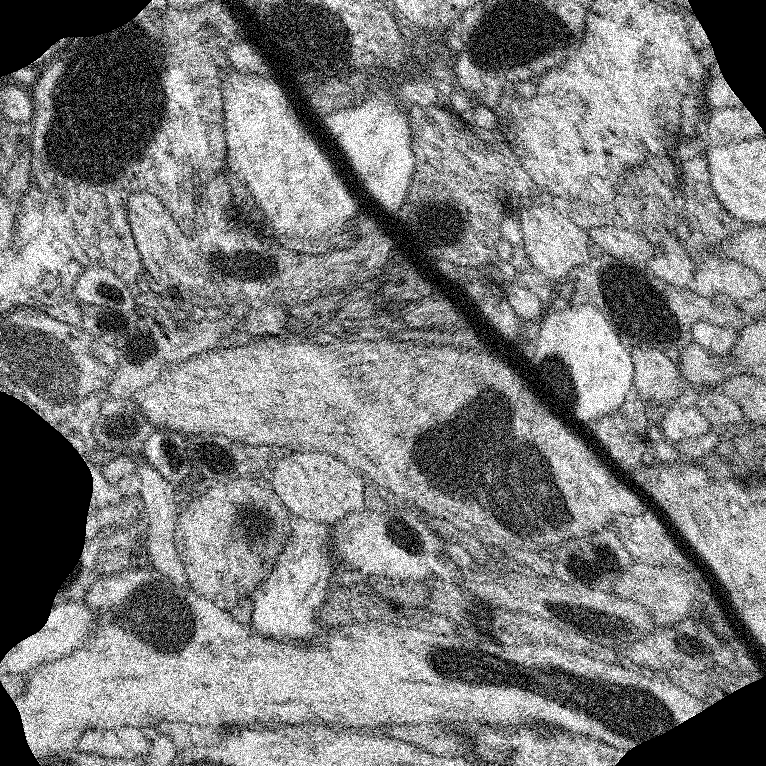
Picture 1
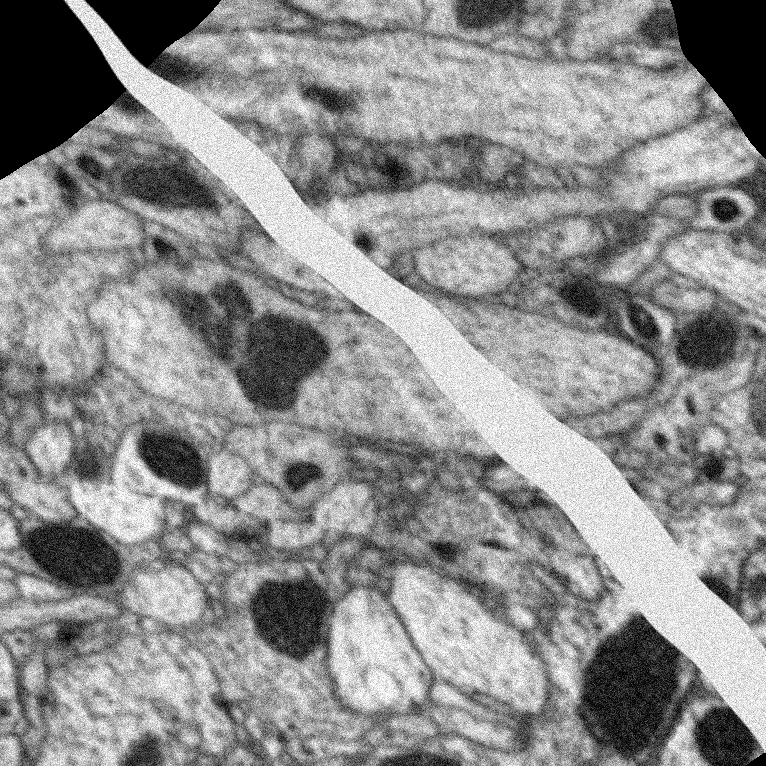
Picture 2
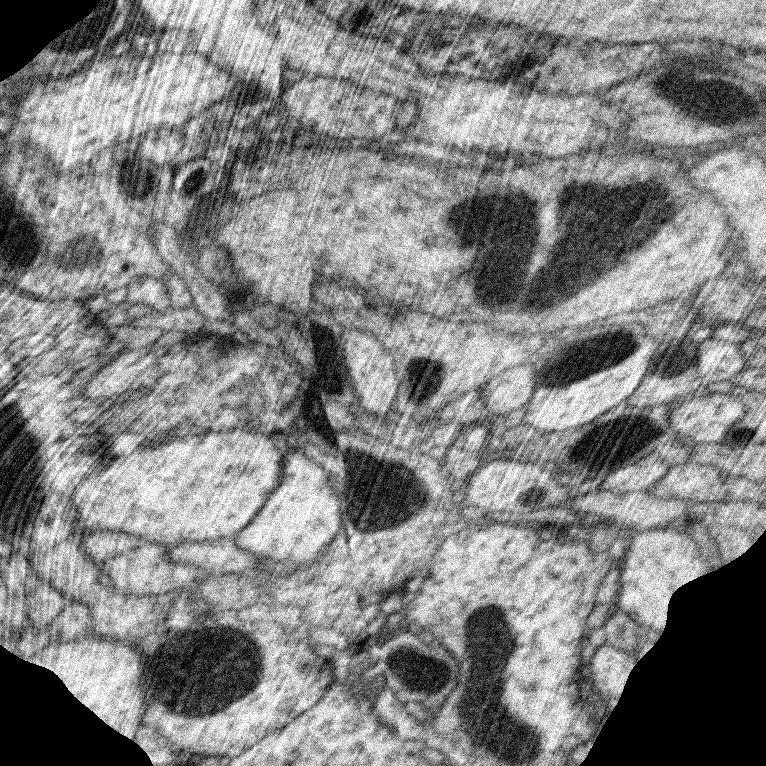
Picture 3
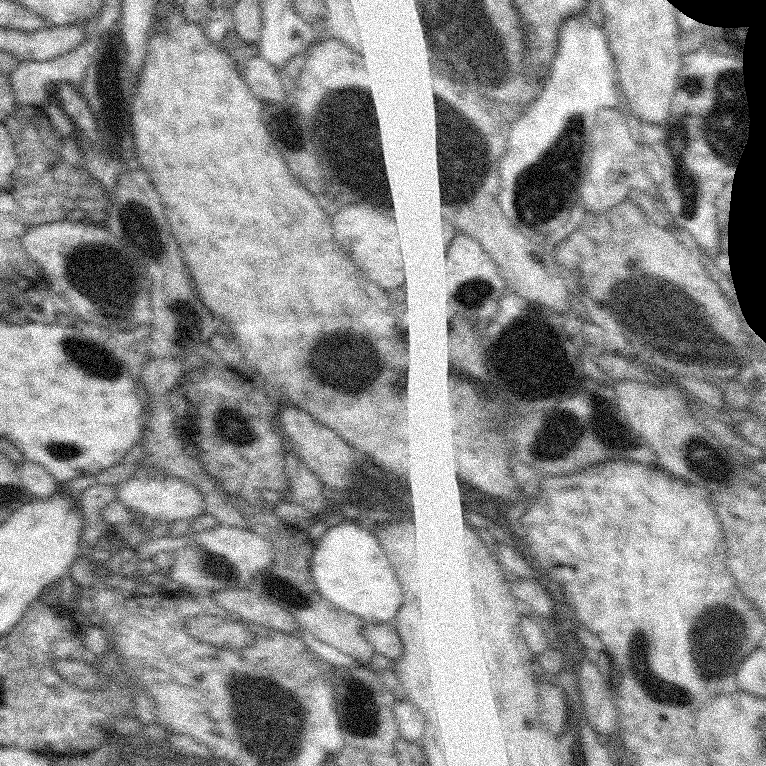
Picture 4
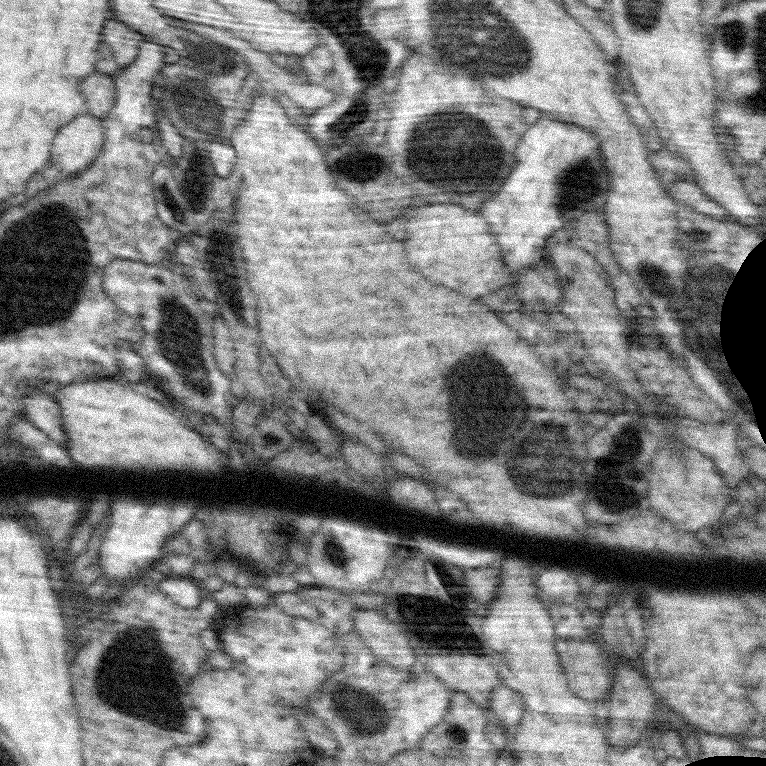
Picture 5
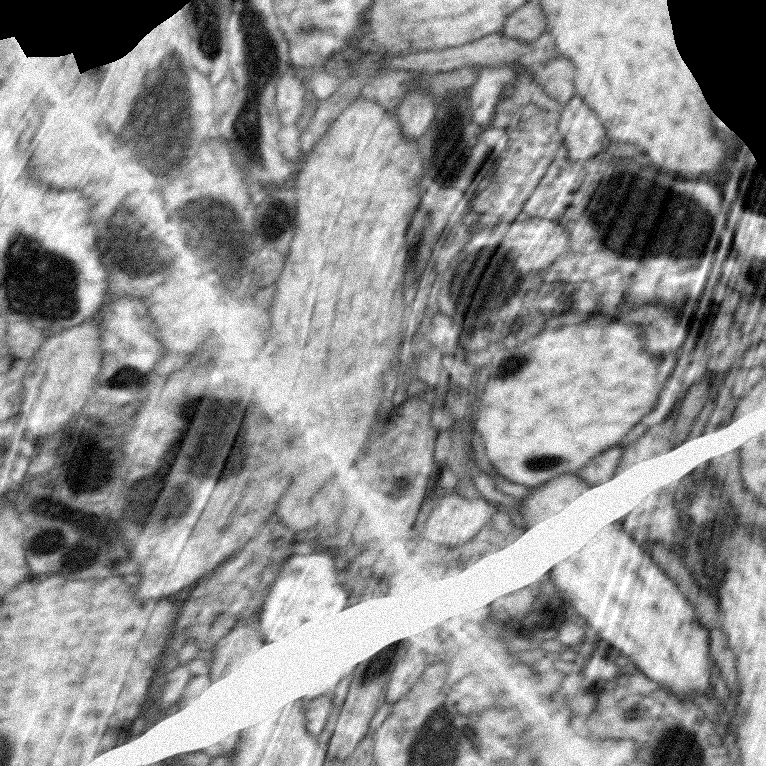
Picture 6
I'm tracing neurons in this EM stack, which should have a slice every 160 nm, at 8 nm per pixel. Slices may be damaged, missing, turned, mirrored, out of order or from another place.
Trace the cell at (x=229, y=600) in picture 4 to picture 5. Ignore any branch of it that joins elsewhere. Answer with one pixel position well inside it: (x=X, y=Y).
(x=390, y=645)

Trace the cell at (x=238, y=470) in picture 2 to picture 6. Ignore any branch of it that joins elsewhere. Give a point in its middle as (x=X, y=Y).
(x=301, y=508)

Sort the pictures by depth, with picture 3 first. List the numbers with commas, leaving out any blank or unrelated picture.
3, 2, 1, 5, 6, 4

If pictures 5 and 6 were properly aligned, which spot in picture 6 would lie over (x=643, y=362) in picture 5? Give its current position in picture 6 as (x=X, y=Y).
(x=11, y=461)

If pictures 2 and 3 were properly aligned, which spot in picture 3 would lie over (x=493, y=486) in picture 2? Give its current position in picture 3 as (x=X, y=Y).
(x=249, y=338)

